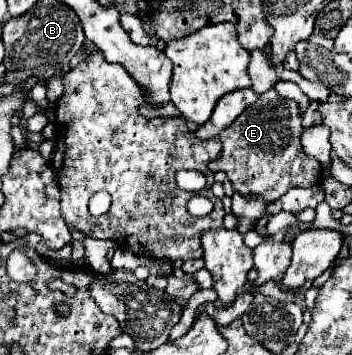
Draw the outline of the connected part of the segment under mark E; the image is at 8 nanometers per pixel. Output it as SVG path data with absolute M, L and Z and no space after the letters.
M270 89L218 135L222 141L222 153L214 163L210 163L210 169L224 171L232 181L234 191L242 195L256 193L272 203L294 185L312 187L320 183L320 165L302 153L300 133L302 119L298 117L298 103L282 99L274 89Z

